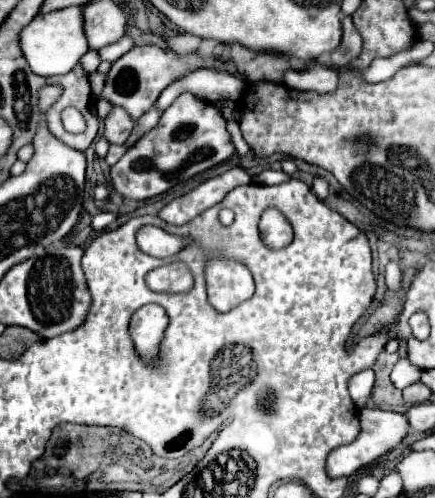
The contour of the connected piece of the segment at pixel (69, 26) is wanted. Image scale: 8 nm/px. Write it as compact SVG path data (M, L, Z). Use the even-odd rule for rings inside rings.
M70 6L50 14L38 14L20 30L20 50L30 64L30 70L38 76L58 76L70 72L88 52L88 44L82 32L82 8Z

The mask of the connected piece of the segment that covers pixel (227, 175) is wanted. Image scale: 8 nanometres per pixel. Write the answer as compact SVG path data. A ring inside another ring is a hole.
M232 168L230 172L224 172L216 178L210 178L206 182L202 182L198 188L190 190L188 194L174 198L170 204L166 204L160 210L160 218L168 224L186 224L192 218L196 218L198 214L202 214L204 210L208 210L210 206L222 202L222 198L236 186L248 184L250 176L242 170L242 168Z

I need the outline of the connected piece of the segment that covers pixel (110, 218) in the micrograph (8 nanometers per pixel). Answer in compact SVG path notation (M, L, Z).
M102 211L93 217L91 227L94 231L102 231L107 228L114 220L116 216L110 212Z

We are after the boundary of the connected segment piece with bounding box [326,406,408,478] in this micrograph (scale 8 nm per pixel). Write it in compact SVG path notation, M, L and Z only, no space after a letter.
M362 408L360 414L358 414L358 420L360 420L360 434L356 436L354 442L350 444L344 444L344 446L338 446L334 448L330 454L328 454L328 460L326 460L326 472L330 478L342 478L342 476L350 476L354 474L358 468L374 462L376 458L380 458L382 454L386 454L388 450L396 448L402 438L406 436L406 430L408 430L408 424L406 424L406 418L402 414L396 414L392 410L382 410L382 408Z

